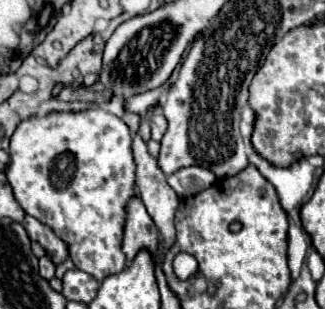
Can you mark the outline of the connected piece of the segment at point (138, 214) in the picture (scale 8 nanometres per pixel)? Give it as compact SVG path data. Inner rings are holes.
M133 195L127 201L125 213L127 213L127 217L125 217L125 227L123 227L121 251L125 253L125 259L129 265L141 247L147 247L153 253L157 251L157 235L159 233L157 233L153 219L145 211L145 205L141 203L141 199L137 195Z

